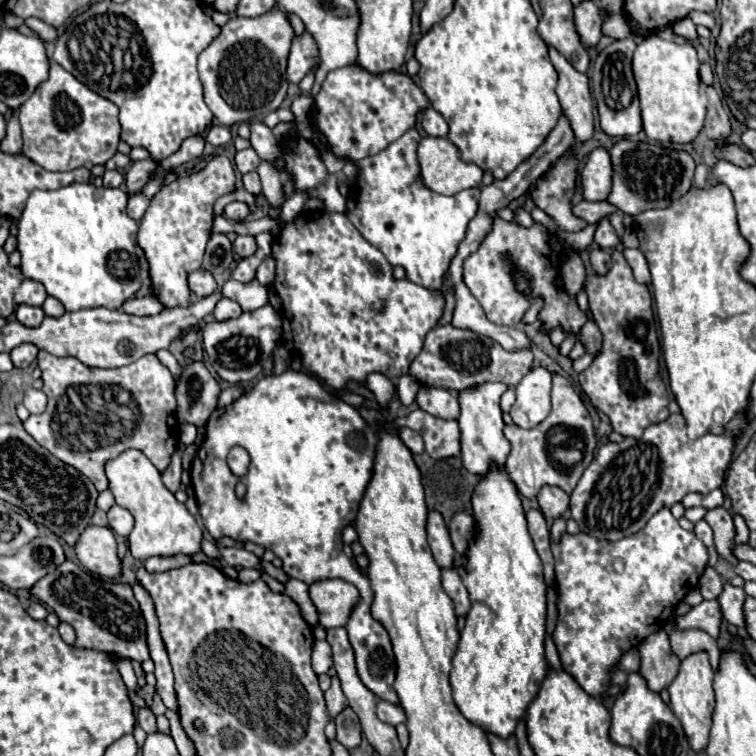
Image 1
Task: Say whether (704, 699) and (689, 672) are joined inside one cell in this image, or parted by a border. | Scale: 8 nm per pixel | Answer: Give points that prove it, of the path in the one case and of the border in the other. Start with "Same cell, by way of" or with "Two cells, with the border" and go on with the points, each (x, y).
Same cell, by way of (701, 687)

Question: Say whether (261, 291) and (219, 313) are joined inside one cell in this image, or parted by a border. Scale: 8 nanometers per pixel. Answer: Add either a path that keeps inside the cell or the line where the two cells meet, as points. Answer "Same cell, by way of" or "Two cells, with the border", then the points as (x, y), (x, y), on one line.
Two cells, with the border (223, 296), (236, 301), (243, 309), (243, 312)

